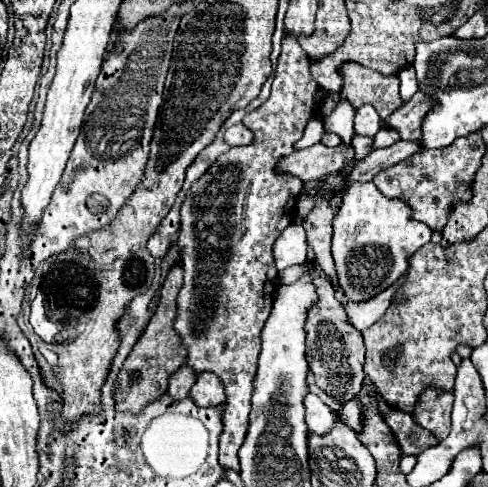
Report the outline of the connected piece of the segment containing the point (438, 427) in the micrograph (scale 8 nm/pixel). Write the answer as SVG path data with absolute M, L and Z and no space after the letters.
M426 388L422 398L414 410L414 420L426 430L434 432L438 440L444 440L450 432L450 412L452 412L452 392L442 392L434 388Z

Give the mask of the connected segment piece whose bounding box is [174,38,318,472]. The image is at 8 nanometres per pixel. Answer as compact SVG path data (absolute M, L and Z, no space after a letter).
M284 38L268 102L244 118L244 126L254 132L254 144L238 146L222 154L222 158L218 158L218 162L190 188L190 194L180 210L182 228L178 244L182 246L184 286L178 294L178 318L174 328L188 348L188 364L194 366L196 372L214 372L224 382L228 400L224 404L224 432L220 436L220 466L226 470L240 470L238 450L248 432L248 414L252 408L250 398L254 390L252 380L258 370L258 356L262 348L260 332L270 316L274 290L278 288L278 270L274 266L272 248L276 238L282 234L282 228L286 228L294 218L296 198L302 190L302 182L298 182L298 178L278 174L274 166L282 156L296 152L294 142L302 138L306 122L312 116L314 90L318 90L318 84L310 78L310 58L300 44L294 42L294 38Z

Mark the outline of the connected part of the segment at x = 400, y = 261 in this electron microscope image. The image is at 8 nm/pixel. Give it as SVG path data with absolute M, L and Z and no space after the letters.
M374 182L350 184L342 206L334 218L332 256L338 270L338 282L350 300L368 300L392 286L408 270L410 256L430 242L432 230L410 218L410 208L402 200L388 200Z

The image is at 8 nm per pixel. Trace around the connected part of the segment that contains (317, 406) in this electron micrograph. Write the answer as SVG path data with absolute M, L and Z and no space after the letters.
M316 394L304 396L304 408L306 408L306 424L310 432L326 434L326 430L330 430L330 426L334 424L330 408Z

